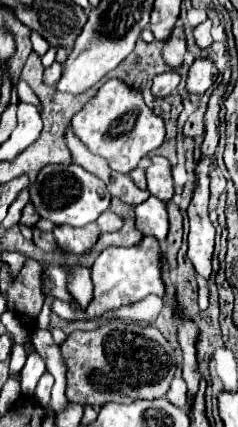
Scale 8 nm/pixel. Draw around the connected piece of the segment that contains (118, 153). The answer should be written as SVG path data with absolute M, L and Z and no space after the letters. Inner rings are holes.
M108 80L96 96L72 118L72 130L80 142L92 152L108 160L110 168L128 174L138 162L164 142L164 122L150 108L142 96L120 80Z

